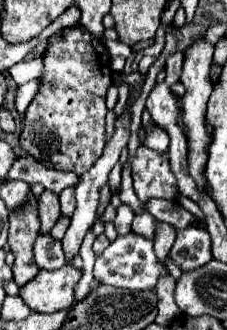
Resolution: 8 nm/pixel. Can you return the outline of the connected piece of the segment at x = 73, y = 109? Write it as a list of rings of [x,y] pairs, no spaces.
[[[81,25],[63,29],[61,39],[45,49],[39,81],[41,87],[25,111],[21,147],[49,169],[83,175],[105,147],[105,95],[113,85],[111,57],[105,43]]]

